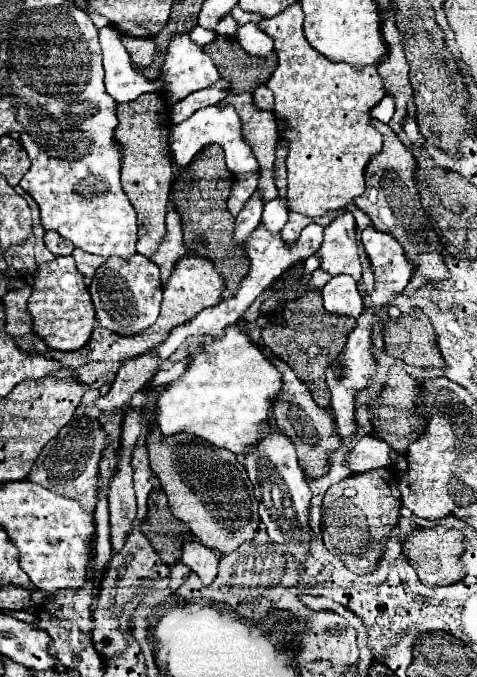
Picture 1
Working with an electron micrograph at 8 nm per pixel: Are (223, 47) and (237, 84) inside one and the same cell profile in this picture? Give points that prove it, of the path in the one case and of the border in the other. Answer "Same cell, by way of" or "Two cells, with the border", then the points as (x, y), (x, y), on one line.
Same cell, by way of (233, 66)

